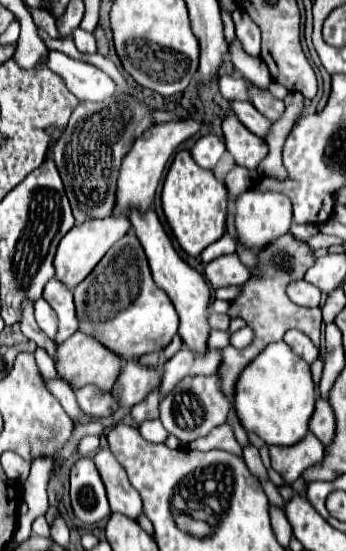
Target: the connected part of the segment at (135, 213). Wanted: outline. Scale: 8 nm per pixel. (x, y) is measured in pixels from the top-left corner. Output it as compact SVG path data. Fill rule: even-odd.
M154 206L148 208L148 212L140 212L138 208L132 208L130 214L128 214L132 226L134 226L134 232L148 256L148 262L150 262L150 270L152 270L152 276L154 276L154 282L170 296L172 304L176 306L176 312L180 316L180 338L184 342L184 346L196 354L202 354L208 350L208 336L210 336L210 324L208 324L208 302L210 302L210 286L206 284L204 276L200 272L196 272L188 262L184 262L170 236L166 234Z

